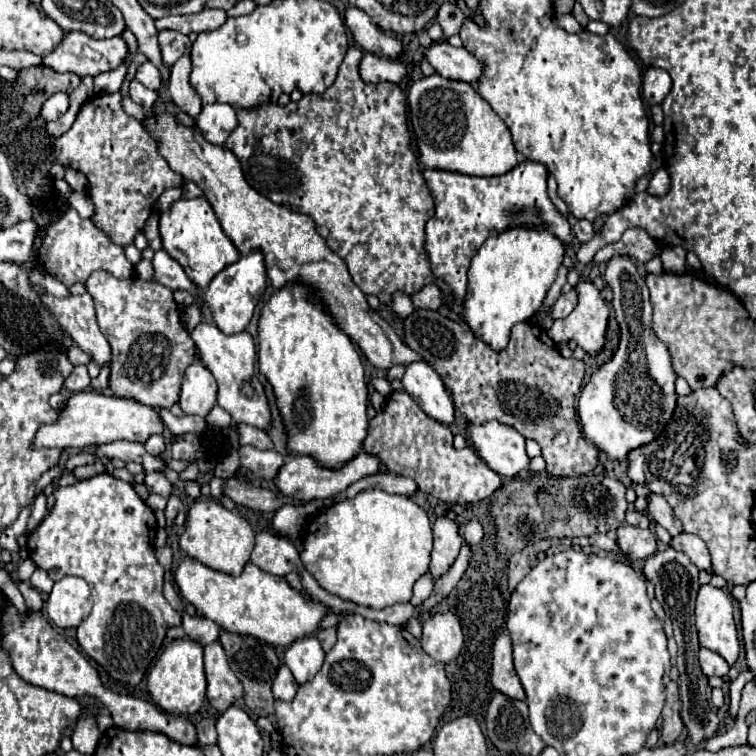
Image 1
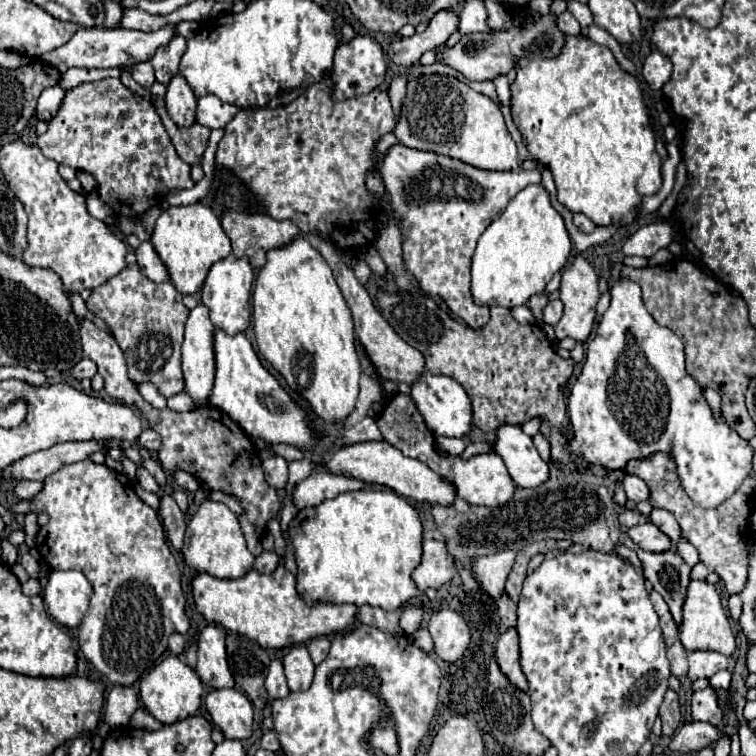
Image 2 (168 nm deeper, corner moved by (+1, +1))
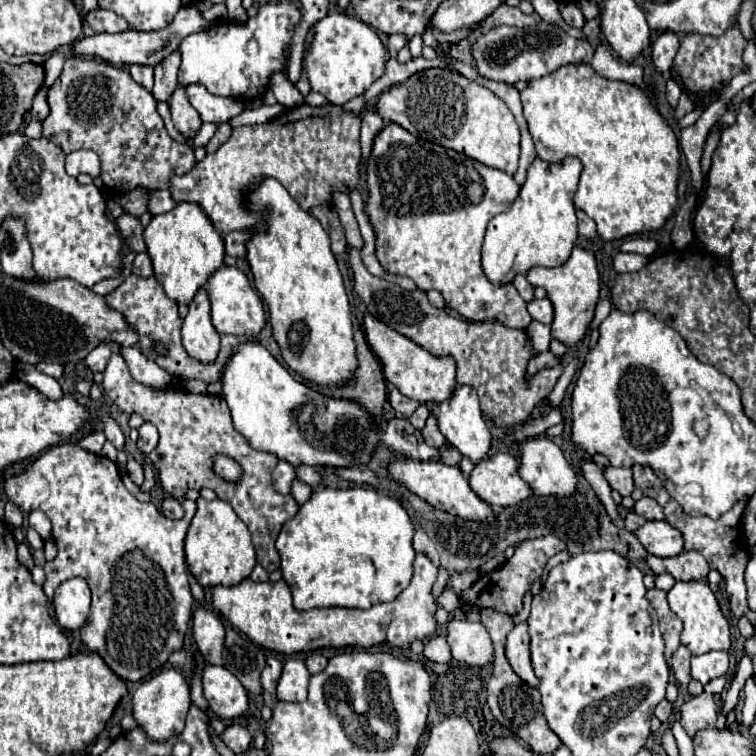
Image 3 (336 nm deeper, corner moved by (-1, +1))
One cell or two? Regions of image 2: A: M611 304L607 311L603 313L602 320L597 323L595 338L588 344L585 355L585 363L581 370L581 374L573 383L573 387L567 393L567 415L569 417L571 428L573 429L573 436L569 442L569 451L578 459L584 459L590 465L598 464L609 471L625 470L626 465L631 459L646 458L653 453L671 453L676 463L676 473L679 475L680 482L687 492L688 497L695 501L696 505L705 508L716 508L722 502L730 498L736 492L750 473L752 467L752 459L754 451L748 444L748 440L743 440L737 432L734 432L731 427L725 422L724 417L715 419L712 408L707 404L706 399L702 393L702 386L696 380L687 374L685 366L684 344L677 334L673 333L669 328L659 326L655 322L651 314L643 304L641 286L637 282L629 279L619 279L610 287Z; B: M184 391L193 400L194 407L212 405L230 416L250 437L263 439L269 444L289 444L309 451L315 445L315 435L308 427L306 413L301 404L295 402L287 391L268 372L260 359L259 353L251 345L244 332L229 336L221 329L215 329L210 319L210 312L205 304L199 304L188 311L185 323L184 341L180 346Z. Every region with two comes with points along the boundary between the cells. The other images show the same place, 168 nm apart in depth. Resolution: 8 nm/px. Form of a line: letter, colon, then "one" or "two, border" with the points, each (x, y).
A: one
B: two, border (215, 329), (212, 335), (215, 371), (212, 388), (208, 396), (210, 404)

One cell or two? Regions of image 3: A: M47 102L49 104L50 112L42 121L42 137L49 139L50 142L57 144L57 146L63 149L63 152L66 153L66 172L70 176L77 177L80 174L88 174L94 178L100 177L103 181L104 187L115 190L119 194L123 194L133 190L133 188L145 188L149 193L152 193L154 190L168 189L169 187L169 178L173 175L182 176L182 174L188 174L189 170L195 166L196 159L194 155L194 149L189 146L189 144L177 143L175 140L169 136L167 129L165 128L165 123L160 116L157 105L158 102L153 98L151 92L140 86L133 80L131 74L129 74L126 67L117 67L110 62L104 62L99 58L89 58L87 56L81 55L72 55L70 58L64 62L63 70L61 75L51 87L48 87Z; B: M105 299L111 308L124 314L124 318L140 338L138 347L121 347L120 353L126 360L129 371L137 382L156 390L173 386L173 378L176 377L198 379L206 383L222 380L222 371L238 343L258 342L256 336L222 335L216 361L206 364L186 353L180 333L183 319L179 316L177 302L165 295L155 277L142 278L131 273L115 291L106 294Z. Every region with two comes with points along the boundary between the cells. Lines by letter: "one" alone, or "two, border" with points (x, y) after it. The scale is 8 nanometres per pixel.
A: two, border (66, 155), (70, 151), (81, 148), (91, 149), (98, 157), (100, 176)
B: two, border (138, 347), (146, 357), (155, 361), (172, 378)

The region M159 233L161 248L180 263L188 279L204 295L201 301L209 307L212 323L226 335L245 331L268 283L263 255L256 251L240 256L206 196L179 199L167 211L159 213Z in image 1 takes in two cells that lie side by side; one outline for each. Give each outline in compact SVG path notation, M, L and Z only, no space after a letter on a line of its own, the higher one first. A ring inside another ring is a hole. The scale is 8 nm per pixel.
M206 196L179 199L167 211L159 213L159 233L162 249L180 263L188 279L200 292L207 288L215 275L226 265L240 259L234 243L226 236Z
M256 251L240 256L236 262L226 265L202 291L201 295L204 295L204 299L201 301L209 307L213 315L212 323L215 323L222 333L235 335L247 329L255 313L256 305L260 303L266 291L267 283L264 257Z

